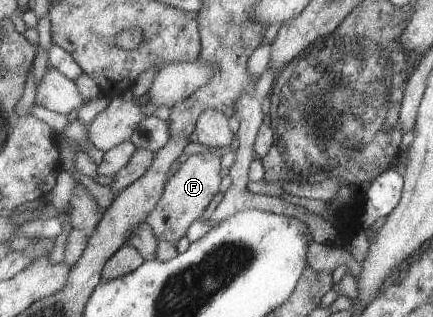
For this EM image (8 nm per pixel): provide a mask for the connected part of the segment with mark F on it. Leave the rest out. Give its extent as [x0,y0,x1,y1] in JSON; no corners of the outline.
[146,153,222,243]

